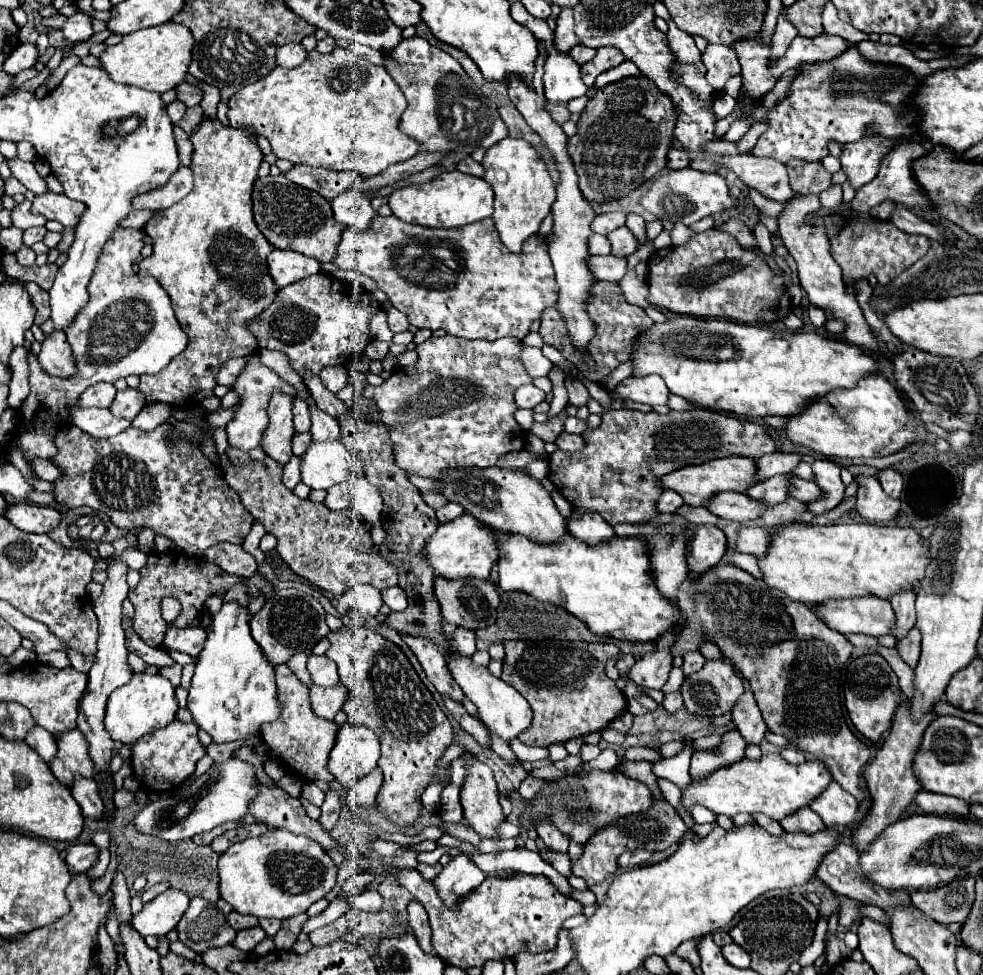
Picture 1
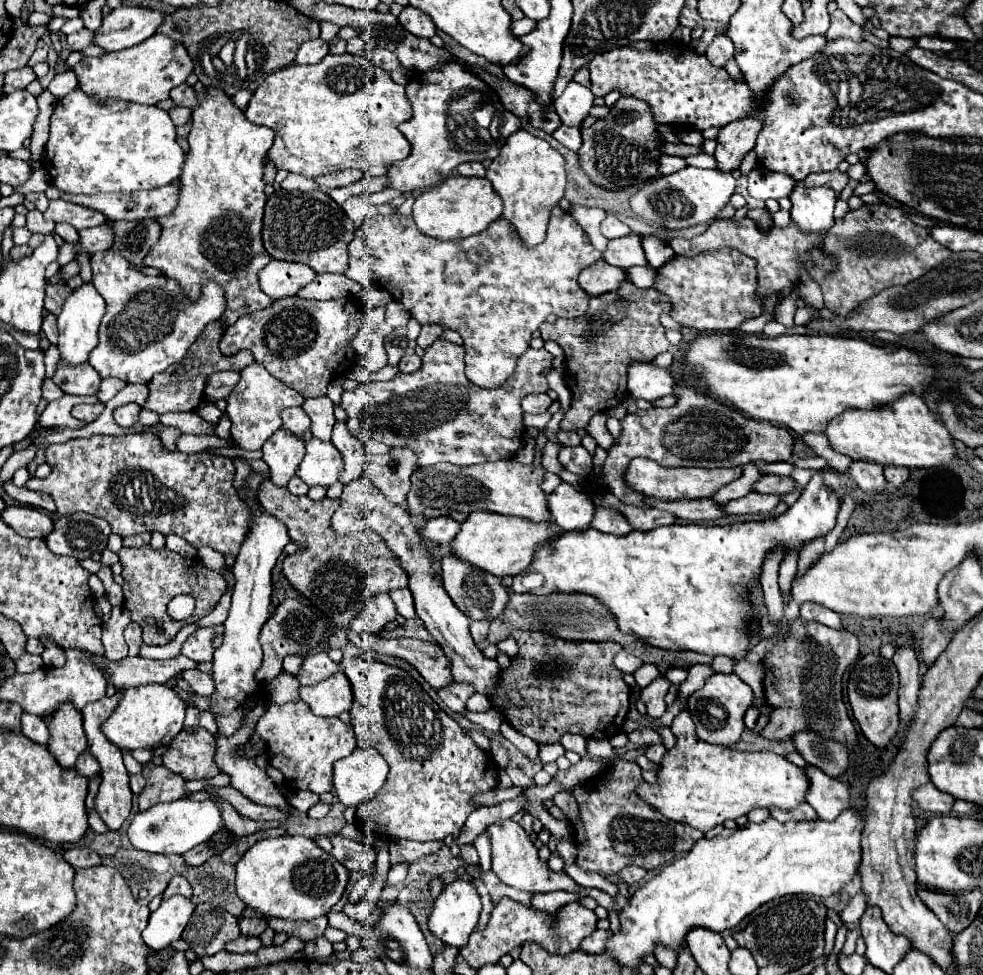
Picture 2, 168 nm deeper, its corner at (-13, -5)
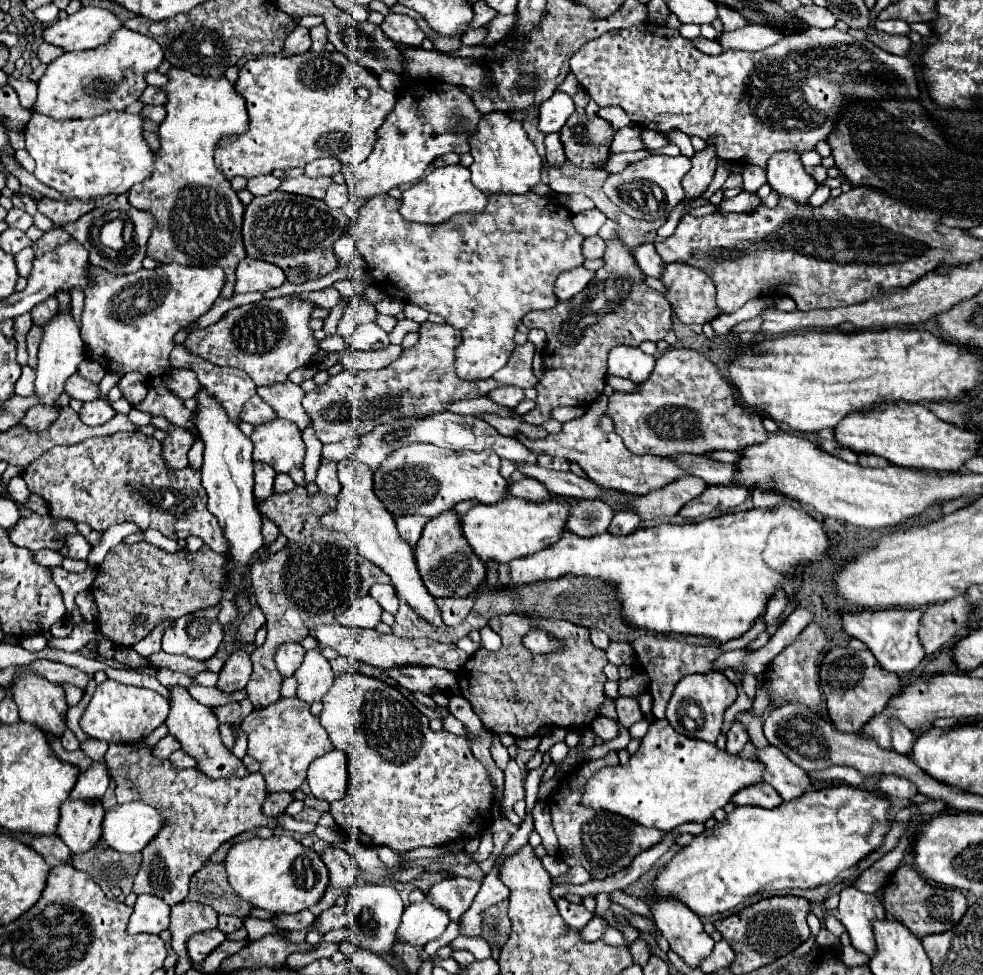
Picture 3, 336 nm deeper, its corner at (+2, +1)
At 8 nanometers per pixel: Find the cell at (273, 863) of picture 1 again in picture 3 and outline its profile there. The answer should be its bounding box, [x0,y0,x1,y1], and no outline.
[225,836,329,914]

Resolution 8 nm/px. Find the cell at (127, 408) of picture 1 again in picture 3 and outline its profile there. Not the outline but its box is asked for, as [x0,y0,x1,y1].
[79,400,115,426]

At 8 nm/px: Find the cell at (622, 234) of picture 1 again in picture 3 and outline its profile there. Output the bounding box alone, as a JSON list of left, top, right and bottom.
[583,236,605,258]

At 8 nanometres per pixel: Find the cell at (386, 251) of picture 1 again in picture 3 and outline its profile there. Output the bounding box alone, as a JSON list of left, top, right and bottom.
[349,194,583,380]

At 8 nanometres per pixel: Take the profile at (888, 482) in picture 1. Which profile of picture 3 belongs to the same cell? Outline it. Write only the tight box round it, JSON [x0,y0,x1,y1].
[859,454,889,468]

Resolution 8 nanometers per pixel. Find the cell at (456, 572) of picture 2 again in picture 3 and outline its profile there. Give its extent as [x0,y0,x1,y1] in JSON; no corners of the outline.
[413,510,485,598]

